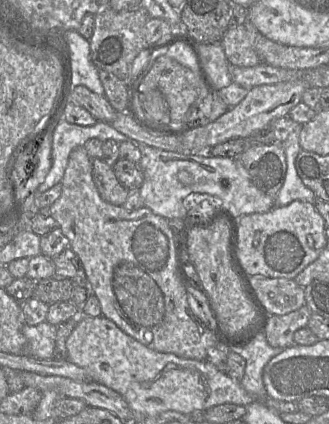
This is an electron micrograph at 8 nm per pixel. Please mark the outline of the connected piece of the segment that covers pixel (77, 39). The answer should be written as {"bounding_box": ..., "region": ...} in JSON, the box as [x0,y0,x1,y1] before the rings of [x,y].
{"bounding_box":[64,31,105,96],"region":[[[78,31],[65,32],[64,43],[71,58],[72,87],[85,86],[94,93],[105,96],[99,70],[91,60],[90,41]]]}

